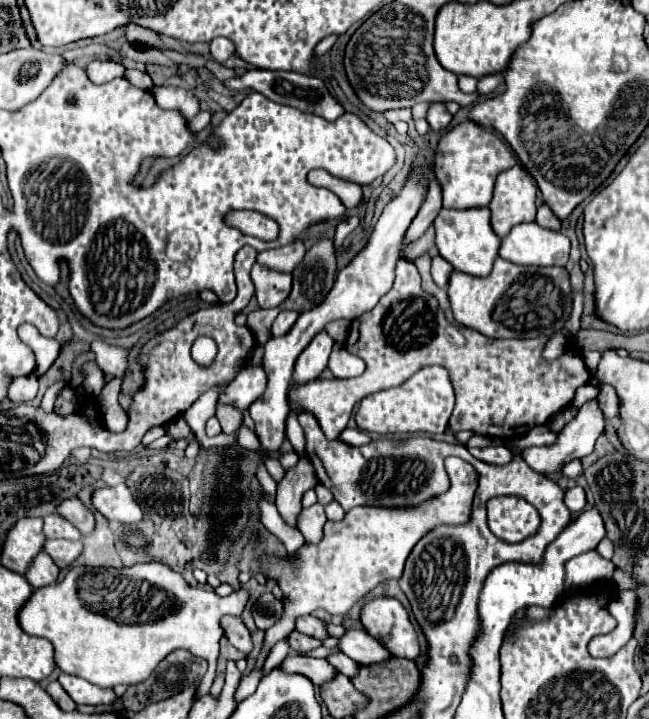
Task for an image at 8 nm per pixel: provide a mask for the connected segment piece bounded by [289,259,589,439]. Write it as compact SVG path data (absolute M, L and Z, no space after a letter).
M399 259L395 267L395 281L393 287L381 297L381 301L369 311L363 313L357 319L357 335L355 339L349 339L345 343L349 353L355 353L365 361L365 373L355 379L315 379L309 381L309 385L297 385L297 389L289 389L289 407L291 411L305 411L315 415L319 427L323 429L327 439L337 439L339 433L347 427L347 421L351 417L351 411L355 403L359 403L363 397L397 387L403 381L407 381L413 373L427 365L443 365L449 371L451 383L455 387L457 403L453 409L453 415L449 419L449 425L453 431L475 431L477 435L485 437L499 437L499 439L511 439L521 437L529 429L537 425L545 425L551 415L567 407L577 391L577 387L589 383L589 371L585 371L585 361L579 349L567 349L557 357L557 361L545 361L541 359L541 353L549 341L549 337L537 337L537 339L489 339L469 327L461 327L455 323L449 323L445 319L443 309L439 307L437 299L421 289L421 277L417 273L417 267L407 261Z

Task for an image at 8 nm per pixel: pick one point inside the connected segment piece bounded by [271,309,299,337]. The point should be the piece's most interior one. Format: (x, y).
(285, 319)

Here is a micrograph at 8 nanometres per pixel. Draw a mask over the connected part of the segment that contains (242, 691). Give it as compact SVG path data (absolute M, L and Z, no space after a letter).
M249 671L243 679L241 679L241 683L239 683L239 687L237 687L237 701L241 703L243 699L247 699L255 689L257 689L257 685L259 685L259 681L261 681L261 671Z

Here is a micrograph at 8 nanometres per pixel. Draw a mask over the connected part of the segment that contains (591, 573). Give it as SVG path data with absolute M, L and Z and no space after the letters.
M596 550L581 554L567 561L565 565L567 577L565 577L565 591L575 591L589 587L595 581L611 579L613 577L613 563L603 559Z

